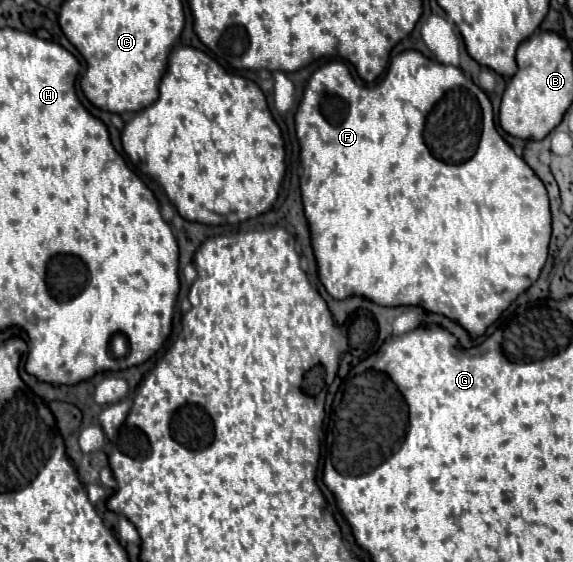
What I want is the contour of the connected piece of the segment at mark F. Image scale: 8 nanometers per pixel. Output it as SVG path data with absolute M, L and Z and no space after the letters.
M406 50L390 62L382 82L378 80L376 84L362 86L352 78L344 62L330 62L310 76L306 92L298 104L294 124L296 138L300 142L300 164L304 168L300 178L300 194L310 226L310 242L318 266L318 278L334 300L362 296L378 306L420 306L428 312L456 320L472 338L478 338L522 292L538 280L548 258L550 242L550 206L546 188L528 168L528 164L516 156L496 132L488 96L472 80L468 80L460 68L444 66L422 56L420 52Z

